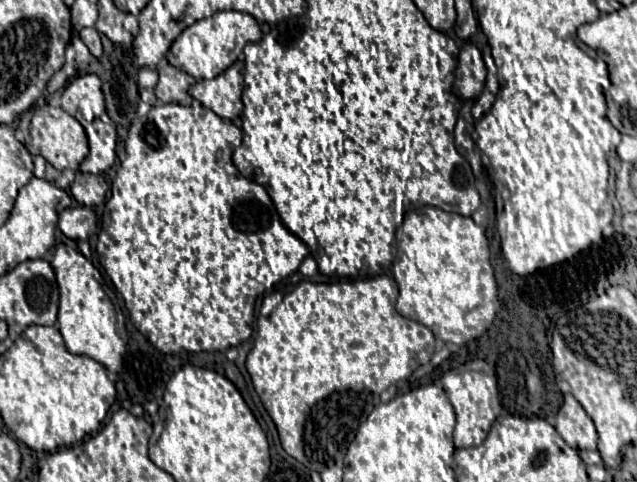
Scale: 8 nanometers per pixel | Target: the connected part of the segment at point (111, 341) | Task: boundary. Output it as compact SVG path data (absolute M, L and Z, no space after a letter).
M64 243L56 247L52 267L56 271L58 289L60 289L58 327L64 337L66 349L76 355L92 357L112 373L122 373L126 341L116 330L114 305L102 289L100 271L80 251Z

